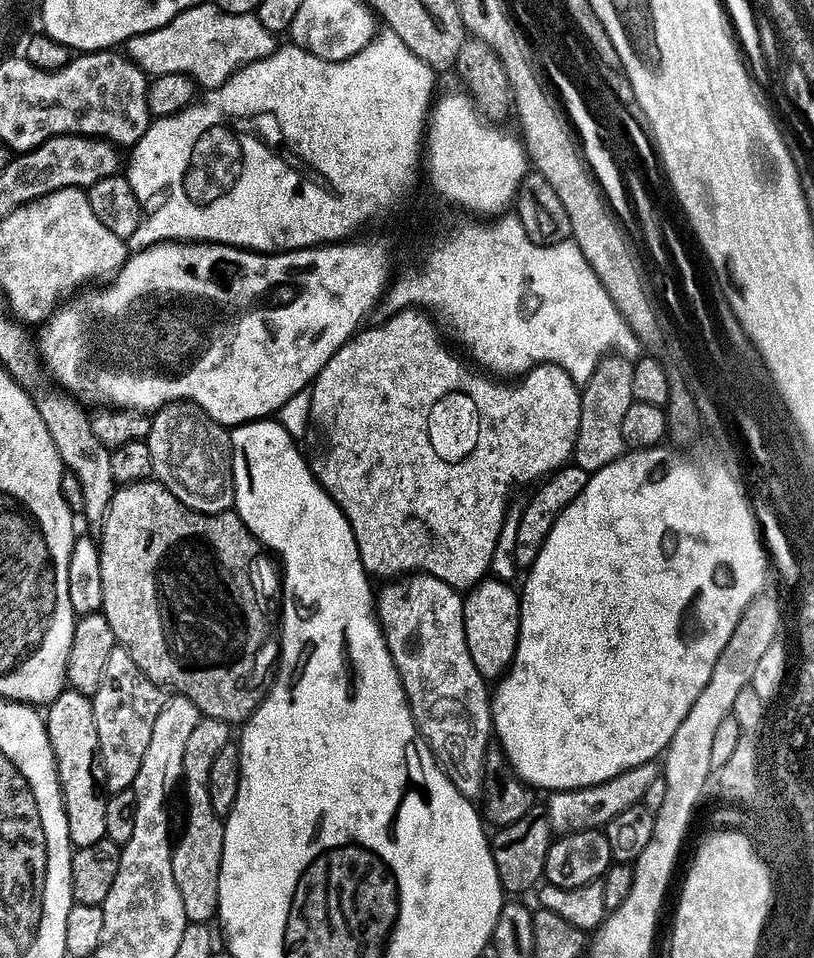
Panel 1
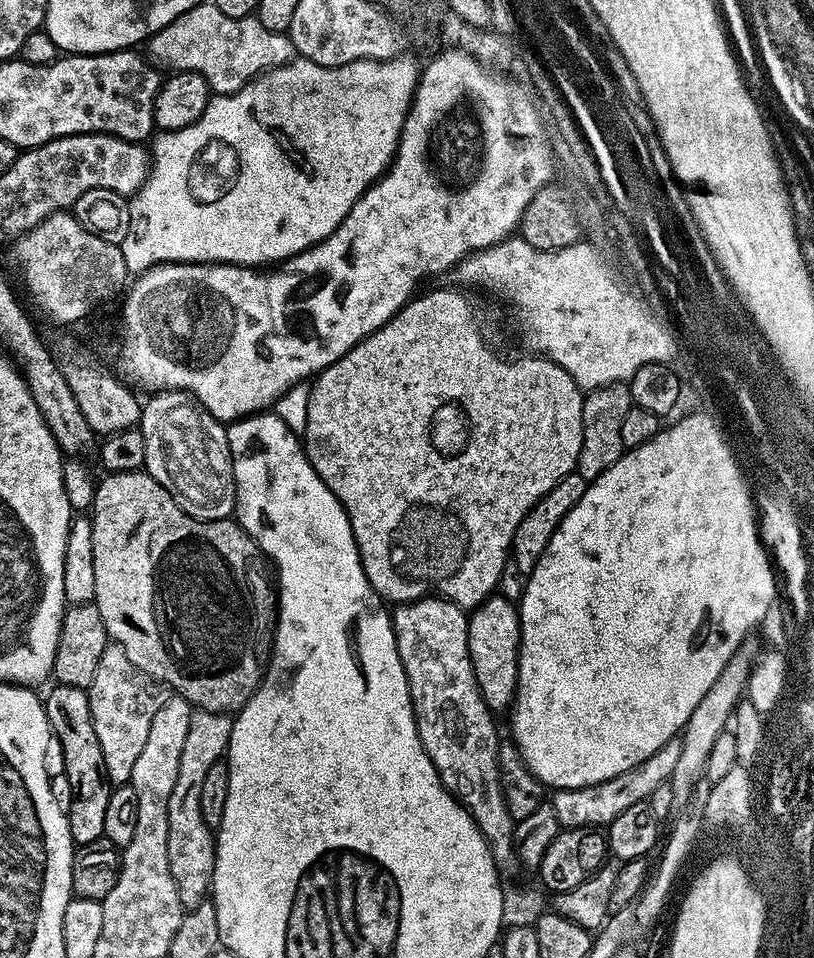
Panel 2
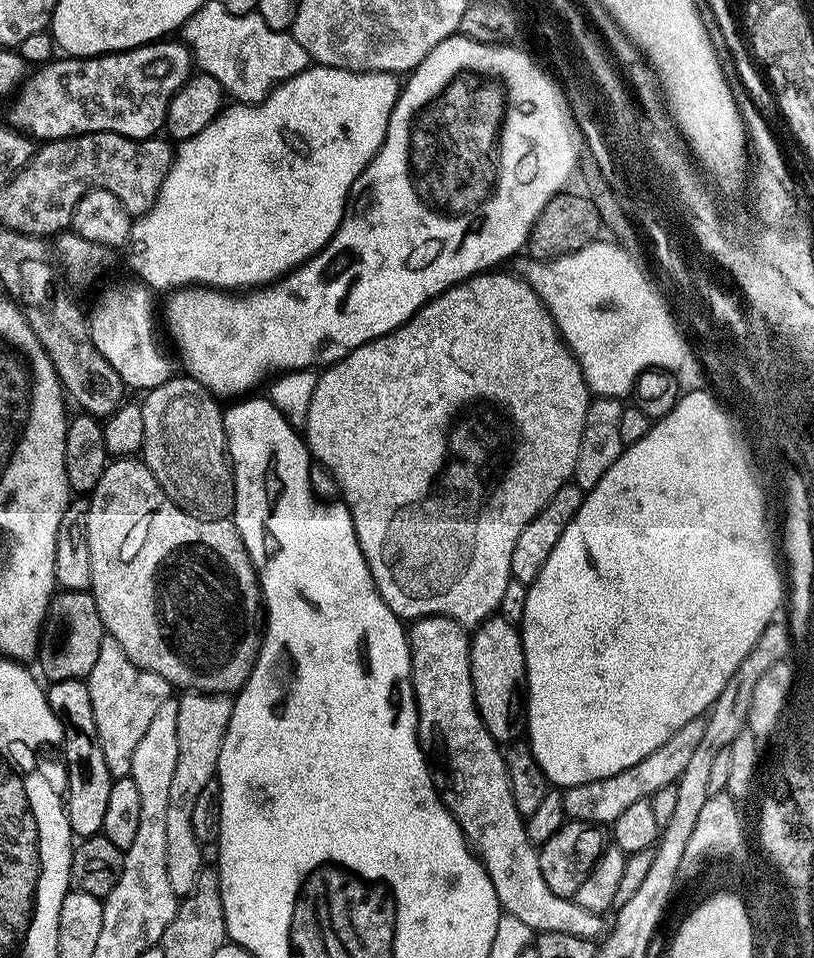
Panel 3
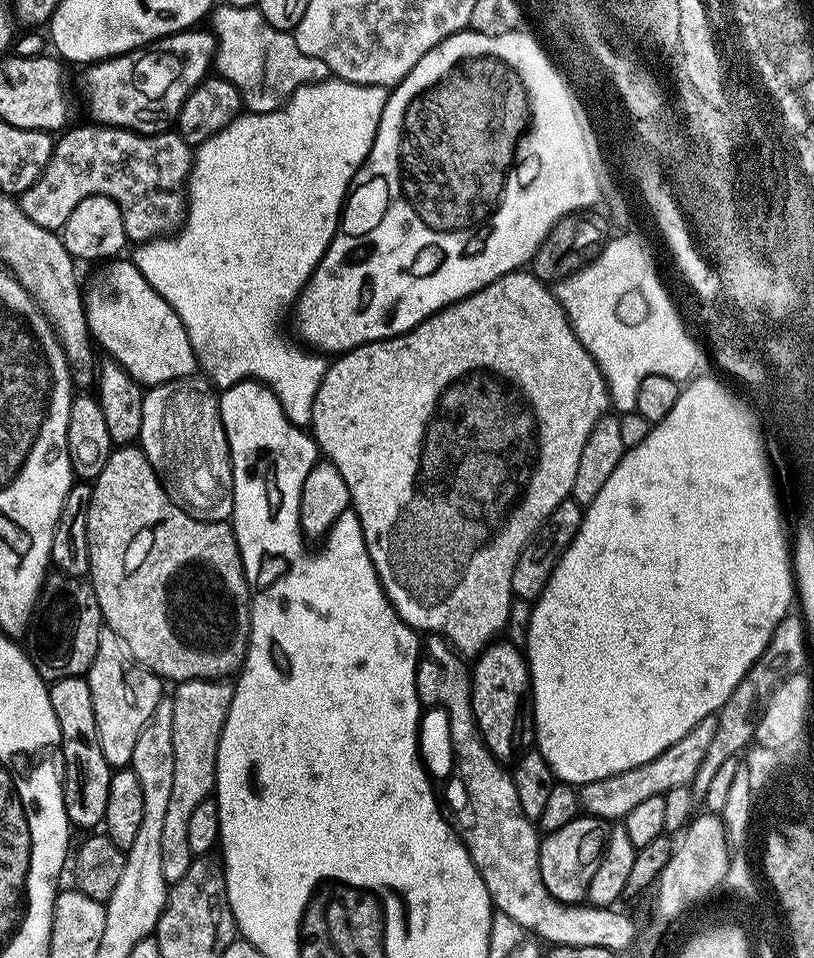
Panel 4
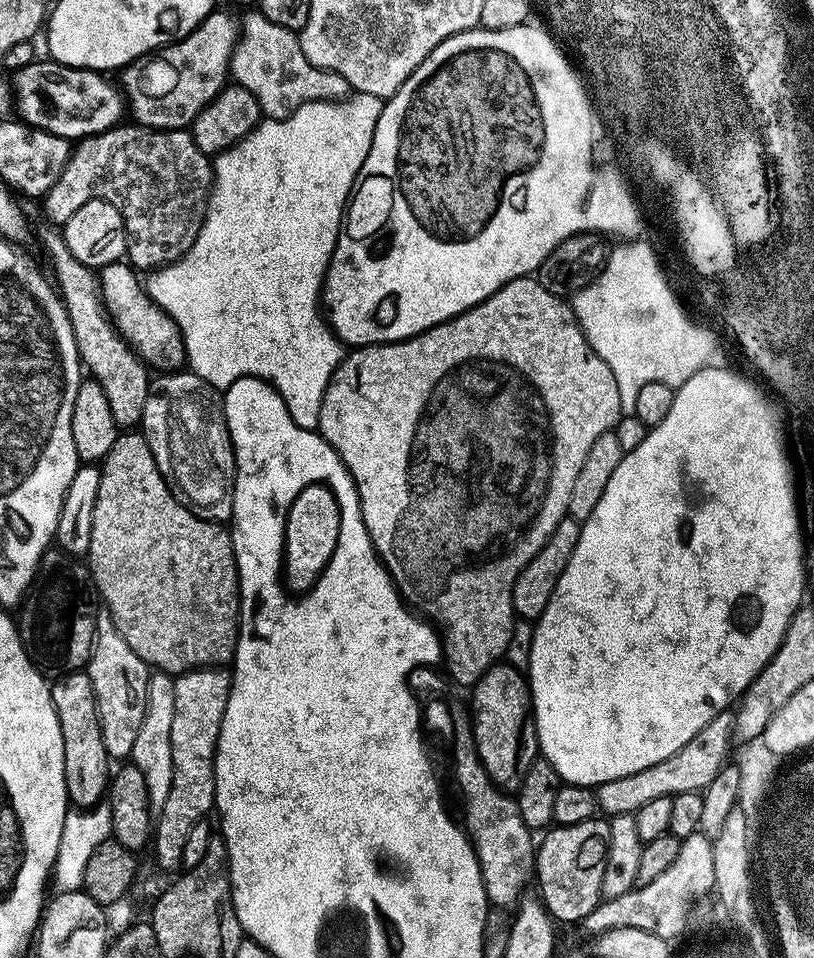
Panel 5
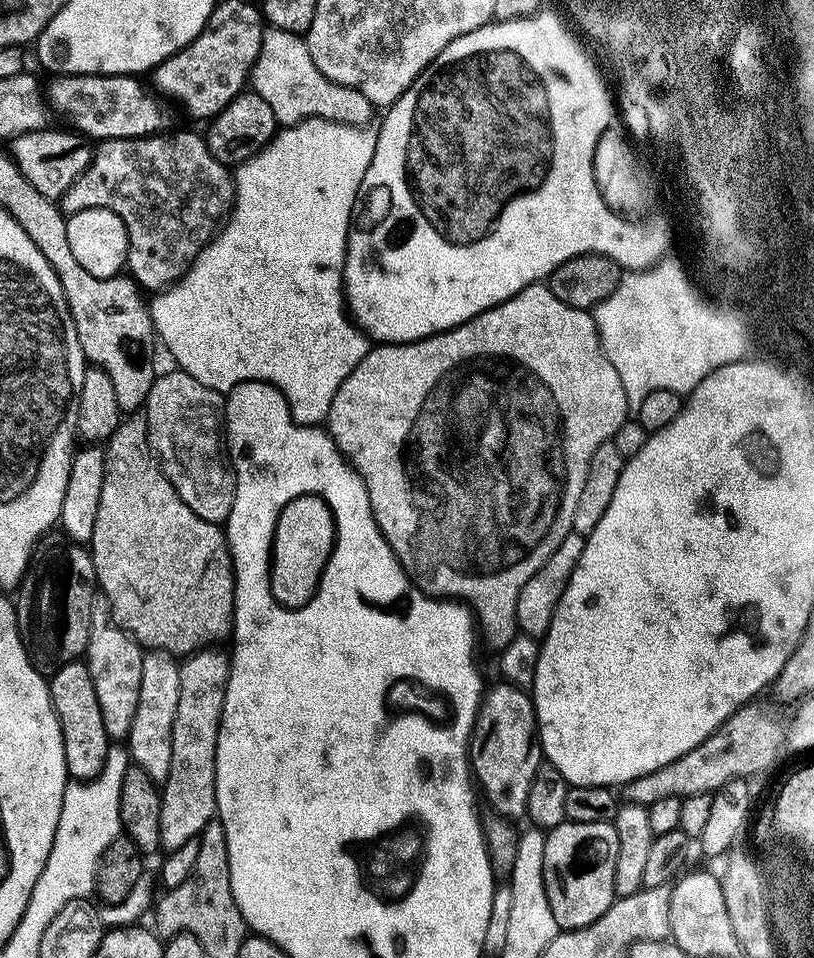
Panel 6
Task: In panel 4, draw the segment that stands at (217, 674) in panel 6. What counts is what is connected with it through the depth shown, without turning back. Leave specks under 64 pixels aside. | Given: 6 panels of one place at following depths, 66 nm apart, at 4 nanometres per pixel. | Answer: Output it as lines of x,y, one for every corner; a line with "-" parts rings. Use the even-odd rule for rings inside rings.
195,680
179,685
175,691
176,697
171,697
170,700
174,710
174,791
170,797
170,807
162,833
162,874
170,886
182,882
192,865
194,857
190,850
190,818
194,815
194,810
198,810
198,806
202,806
202,802
215,793
222,730
226,726
236,689
228,682

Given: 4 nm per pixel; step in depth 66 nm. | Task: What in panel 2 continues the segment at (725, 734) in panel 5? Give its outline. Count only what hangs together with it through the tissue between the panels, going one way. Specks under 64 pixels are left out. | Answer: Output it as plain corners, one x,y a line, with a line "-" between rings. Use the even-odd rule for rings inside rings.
680,738
671,740
658,754
646,758
634,770
626,770
626,774
618,774
618,778
610,778
610,782
602,782
598,786
589,788
566,788
555,793
550,803
558,814
561,829
595,828
607,829
621,814
626,814
633,806
647,804
651,801
654,792
665,784
671,784
674,770
681,761
683,742

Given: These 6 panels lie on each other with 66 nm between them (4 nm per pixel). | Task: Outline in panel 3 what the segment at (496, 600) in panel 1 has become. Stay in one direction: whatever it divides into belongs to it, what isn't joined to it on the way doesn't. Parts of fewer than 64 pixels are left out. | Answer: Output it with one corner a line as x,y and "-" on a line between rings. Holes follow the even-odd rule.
497,614
475,629
470,643
476,708
482,714
482,722
486,722
486,730
490,730
497,744
515,744
526,728
526,704
521,696
528,682
528,667
521,629

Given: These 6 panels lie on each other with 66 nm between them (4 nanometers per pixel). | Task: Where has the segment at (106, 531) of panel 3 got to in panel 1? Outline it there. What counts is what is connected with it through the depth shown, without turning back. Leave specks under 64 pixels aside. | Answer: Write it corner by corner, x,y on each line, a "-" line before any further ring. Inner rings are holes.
149,478
141,480
134,484
125,484
117,487
113,500
110,502
109,512
105,516
103,528
98,532
98,545
100,547
100,557
102,558
102,598
104,599
104,617
110,622
110,630
114,630
116,635
116,643
128,651
130,658
134,658
134,662
138,662
138,666
147,674
150,679
156,684
163,686
165,689
171,690
173,693
190,698
190,702
194,702
194,706
198,706
201,717
209,720
221,720
226,722
229,726
240,726
247,721
249,716
256,713
256,709
260,707
262,701
266,696
266,685
269,683
268,675
271,674
272,668
277,667
280,650
282,647
282,576
278,571
277,565
274,563
273,557
269,555
259,538
257,538
252,531
242,522
242,518
235,511
223,512
222,514
202,514
190,510
182,502
178,502
178,498
174,498
174,494
170,494
170,490
166,490
164,485
157,482
155,479

